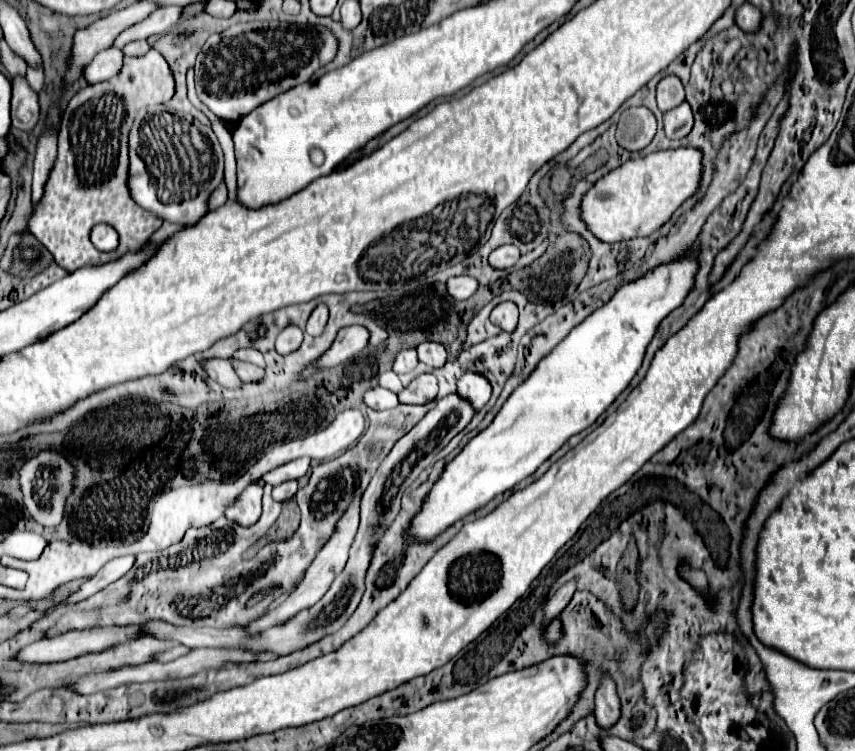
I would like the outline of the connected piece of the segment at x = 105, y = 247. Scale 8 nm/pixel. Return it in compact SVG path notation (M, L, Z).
M98 224L91 230L91 242L101 252L111 252L119 244L116 230L107 224Z

